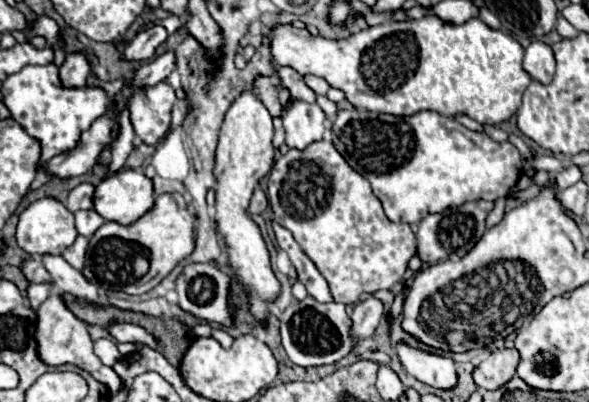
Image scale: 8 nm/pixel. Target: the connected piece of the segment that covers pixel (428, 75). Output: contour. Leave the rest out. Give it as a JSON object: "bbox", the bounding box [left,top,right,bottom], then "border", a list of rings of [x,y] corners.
{"bbox":[271,16,531,124],"border":[[[425,16],[409,22],[387,22],[381,26],[365,28],[343,40],[329,40],[323,36],[311,36],[305,28],[293,28],[291,24],[279,24],[271,32],[271,54],[275,66],[291,66],[301,76],[315,74],[327,80],[331,88],[345,92],[345,98],[355,108],[371,112],[385,112],[393,116],[411,116],[421,110],[437,110],[445,116],[465,114],[481,124],[501,124],[509,120],[521,106],[521,96],[531,78],[521,66],[523,48],[515,38],[501,30],[491,30],[479,18],[471,18],[465,24],[447,24],[437,16]]]}

